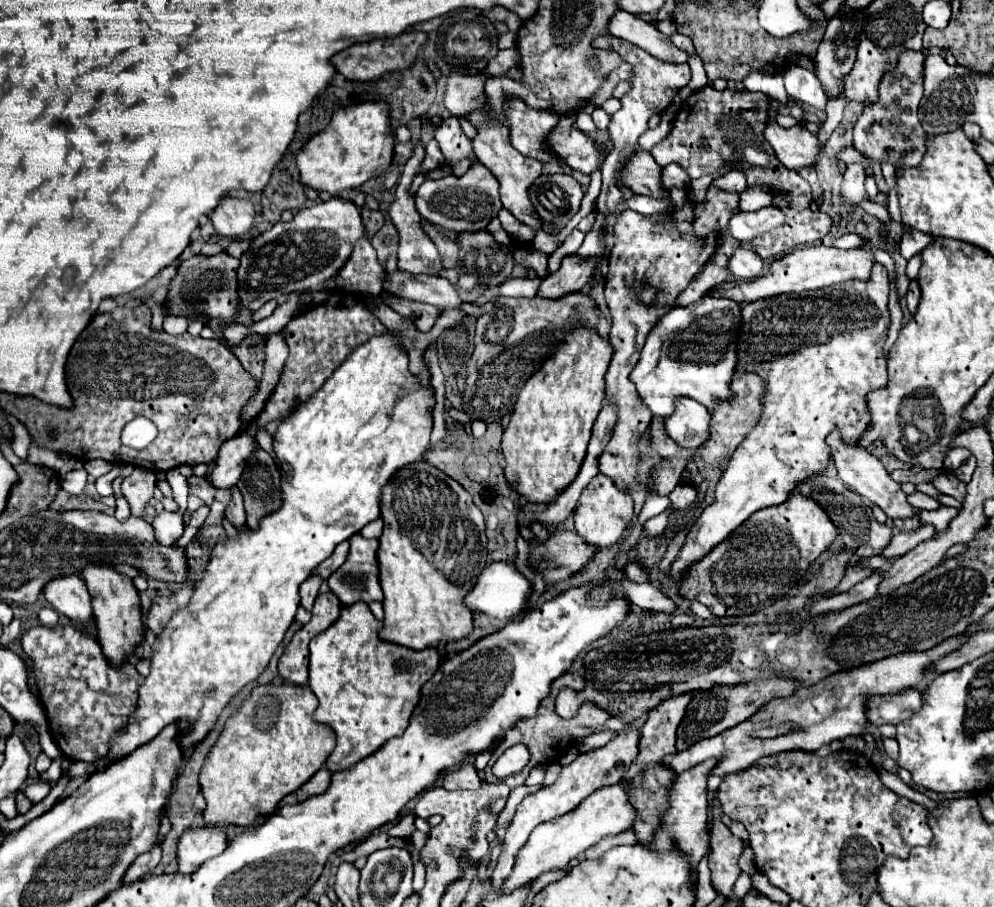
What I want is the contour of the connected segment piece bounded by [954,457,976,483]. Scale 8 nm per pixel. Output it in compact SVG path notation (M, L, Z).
M968 457L968 461L966 461L962 467L958 467L958 469L954 471L954 475L956 475L960 481L968 483L968 481L972 479L972 471L974 471L974 467L976 467L976 459L974 459L974 457Z

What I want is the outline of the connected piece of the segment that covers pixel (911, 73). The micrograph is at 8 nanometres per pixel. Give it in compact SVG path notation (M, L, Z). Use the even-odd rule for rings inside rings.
M904 51L898 55L898 65L882 77L878 87L878 101L866 105L854 127L854 149L876 161L890 161L894 167L916 167L924 157L926 133L918 121L918 105L922 93L922 51Z

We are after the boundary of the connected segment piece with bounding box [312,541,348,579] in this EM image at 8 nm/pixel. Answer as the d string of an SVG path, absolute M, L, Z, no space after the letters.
M344 541L344 543L340 543L340 545L334 549L334 553L332 553L326 561L322 561L312 573L318 575L318 577L322 577L322 579L328 579L330 573L334 573L334 571L346 561L346 555L348 555L348 543Z

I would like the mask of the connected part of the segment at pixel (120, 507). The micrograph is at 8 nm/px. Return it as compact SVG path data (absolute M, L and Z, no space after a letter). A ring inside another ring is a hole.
M116 479L114 481L113 490L116 499L116 513L114 513L114 517L118 519L118 521L126 521L128 517L130 517L130 506L125 499L122 497L121 485L122 479Z

